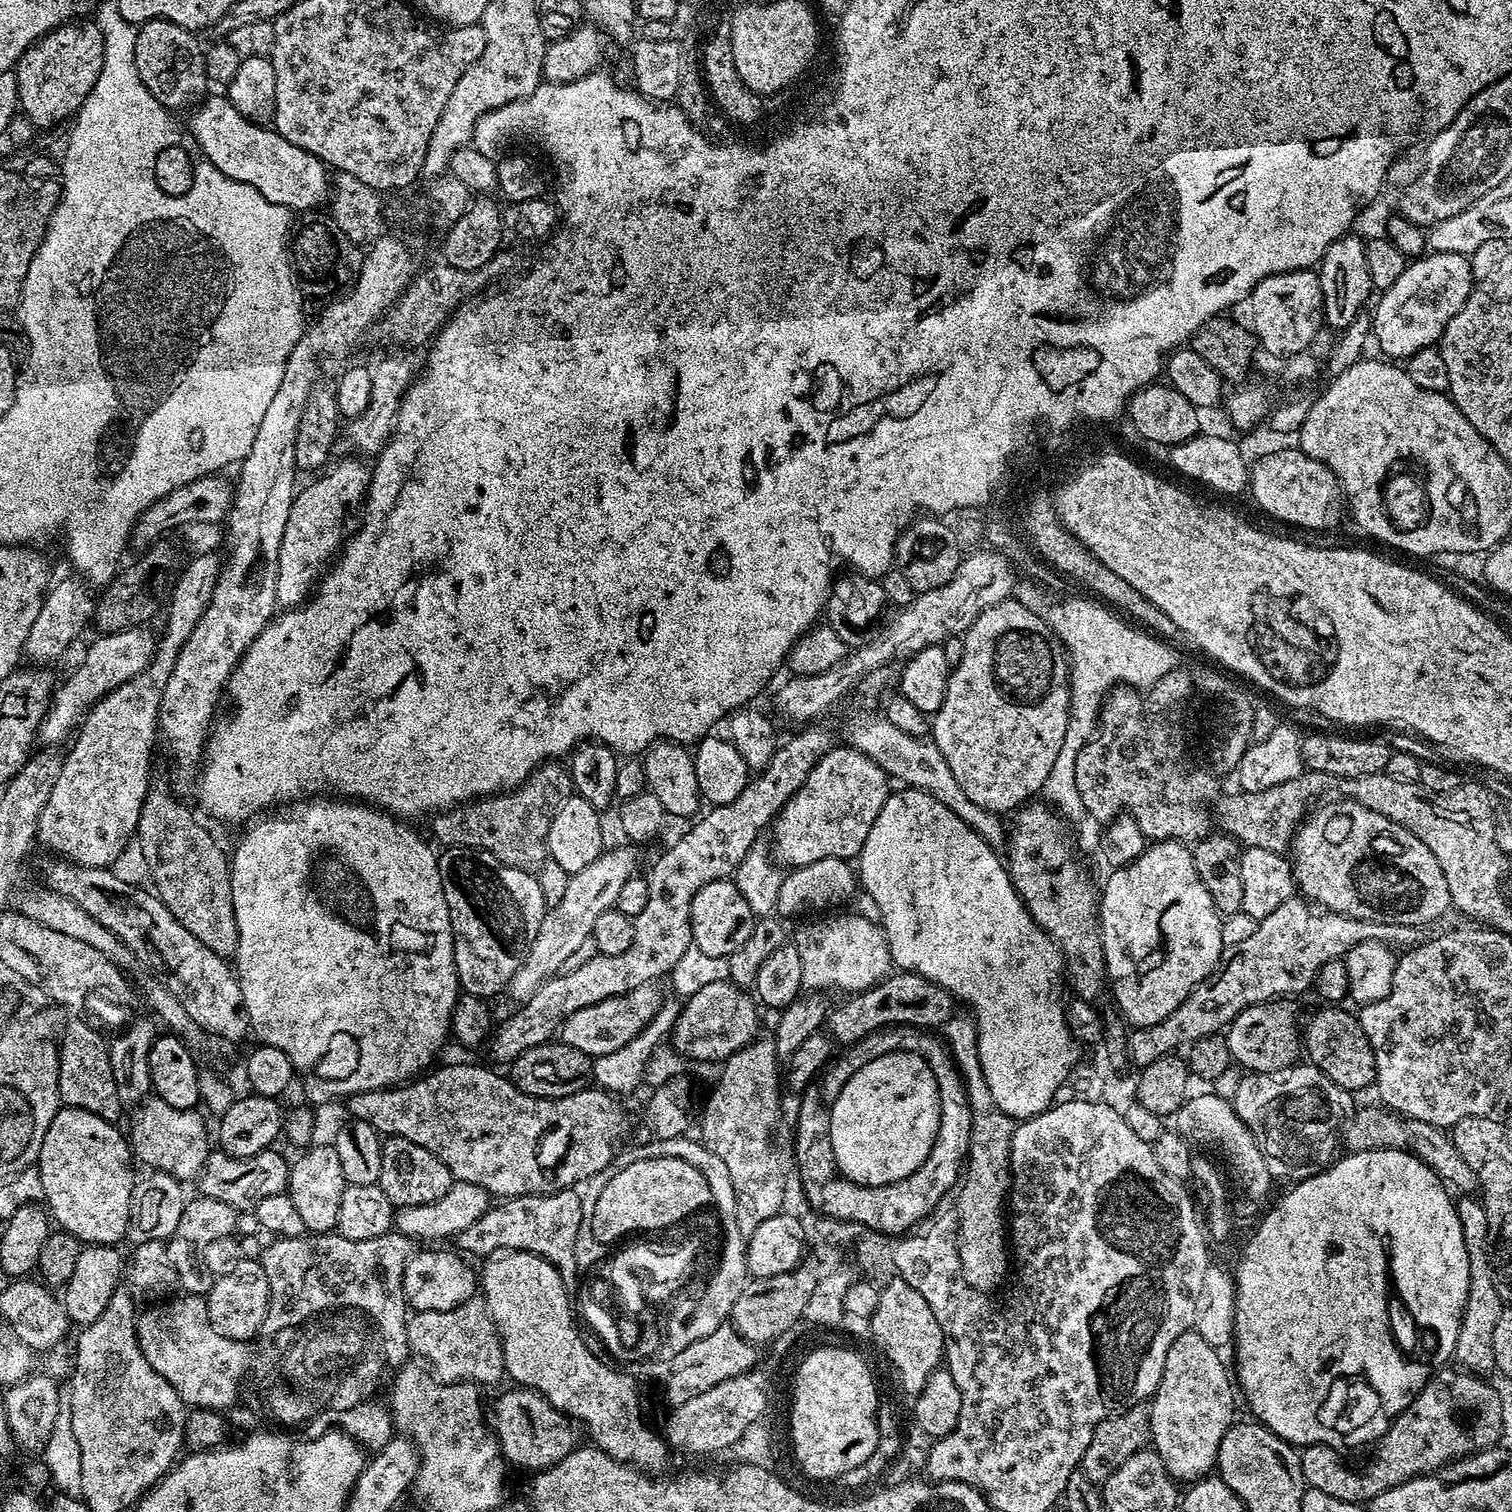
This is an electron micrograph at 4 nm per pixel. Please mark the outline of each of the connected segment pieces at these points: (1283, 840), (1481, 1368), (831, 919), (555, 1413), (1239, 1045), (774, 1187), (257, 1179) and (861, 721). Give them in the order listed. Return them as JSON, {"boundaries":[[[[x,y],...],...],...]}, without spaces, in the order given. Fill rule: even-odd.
{"boundaries":[[[[1305,770],[1290,782],[1270,786],[1270,790],[1261,792],[1236,790],[1233,796],[1221,795],[1215,801],[1214,816],[1217,823],[1224,826],[1223,831],[1229,836],[1236,837],[1241,845],[1287,853],[1298,835],[1298,829],[1309,815],[1308,803],[1318,799],[1323,792],[1330,791],[1335,784],[1338,784],[1335,776]]],[[[1472,1194],[1461,1195],[1459,1199],[1455,1201],[1455,1206],[1458,1222],[1462,1226],[1462,1242],[1466,1246],[1466,1254],[1470,1262],[1470,1282],[1466,1294],[1466,1306],[1462,1314],[1462,1326],[1458,1330],[1454,1360],[1463,1371],[1484,1378],[1496,1372],[1494,1322],[1498,1322],[1501,1312],[1506,1307],[1506,1301],[1502,1299],[1496,1289],[1496,1278],[1492,1271],[1489,1252],[1490,1245],[1488,1243],[1488,1227],[1486,1226],[1484,1205]]],[[[828,916],[825,920],[812,920],[794,932],[794,943],[802,958],[802,978],[805,989],[837,988],[840,992],[846,992],[845,994],[860,993],[875,987],[893,971],[888,939],[884,937],[883,927],[875,919],[873,920],[867,920],[864,916]]],[[[512,1386],[496,1400],[496,1413],[491,1413],[490,1424],[496,1433],[501,1453],[509,1465],[516,1468],[543,1470],[566,1459],[577,1447],[577,1429],[573,1421],[539,1392],[530,1388]],[[573,1428],[573,1429],[572,1429]]],[[[1287,999],[1267,1000],[1264,1004],[1255,1004],[1246,1010],[1239,1012],[1232,1023],[1226,1029],[1226,1039],[1230,1046],[1230,1054],[1233,1061],[1241,1069],[1253,1072],[1276,1072],[1279,1068],[1287,1068],[1297,1063],[1296,1056],[1302,1052],[1302,1024],[1296,1021],[1295,1003],[1289,1002]]],[[[757,1038],[753,1040],[752,1043],[747,1044],[742,1050],[735,1052],[729,1060],[723,1061],[722,1074],[718,1082],[715,1083],[714,1089],[716,1090],[713,1092],[712,1098],[706,1108],[704,1122],[700,1122],[698,1126],[703,1143],[708,1143],[709,1150],[724,1163],[724,1168],[728,1171],[728,1180],[732,1183],[732,1196],[736,1199],[734,1219],[738,1222],[740,1231],[745,1234],[751,1234],[756,1228],[762,1226],[768,1218],[774,1218],[775,1216],[781,1215],[783,1210],[783,1192],[786,1190],[787,1180],[794,1168],[793,1149],[789,1147],[789,1145],[787,1148],[786,1145],[780,1144],[779,1138],[776,1137],[776,1127],[780,1124],[780,1084],[782,1088],[782,1068],[780,1072],[780,1065],[782,1065],[782,1059],[779,1053],[776,1052],[776,1041],[772,1038],[768,1038],[768,1040]]],[[[212,1150],[198,1177],[198,1192],[206,1198],[218,1198],[218,1202],[226,1202],[226,1206],[234,1206],[237,1213],[251,1212],[258,1202],[262,1202],[262,1198],[270,1198],[270,1194],[287,1189],[289,1171],[289,1161],[284,1161],[276,1150],[259,1152],[250,1158],[238,1158],[229,1156],[223,1150]]],[[[887,715],[880,716],[856,716],[844,730],[843,743],[849,748],[866,754],[878,767],[888,773],[893,781],[901,780],[901,785],[917,788],[942,802],[944,806],[950,806],[958,818],[973,828],[986,843],[1000,846],[1006,840],[1006,824],[1003,824],[997,813],[986,810],[970,798],[966,798],[966,790],[958,786],[958,778],[950,774],[950,766],[946,766],[946,758],[942,758],[942,750],[931,738],[922,736],[911,736],[906,730],[898,730],[894,722],[890,722]]]]}

